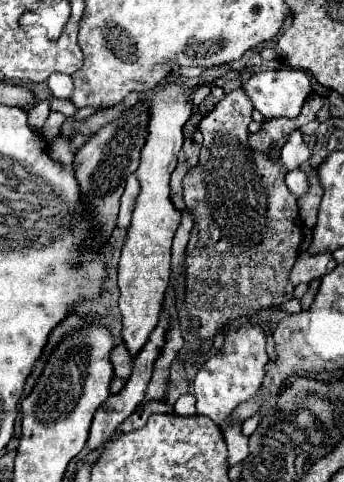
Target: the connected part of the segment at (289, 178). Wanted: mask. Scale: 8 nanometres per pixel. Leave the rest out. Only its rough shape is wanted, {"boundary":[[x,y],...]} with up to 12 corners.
{"boundary":[[302,169],[286,173],[286,185],[296,197],[308,191],[306,173]]}

